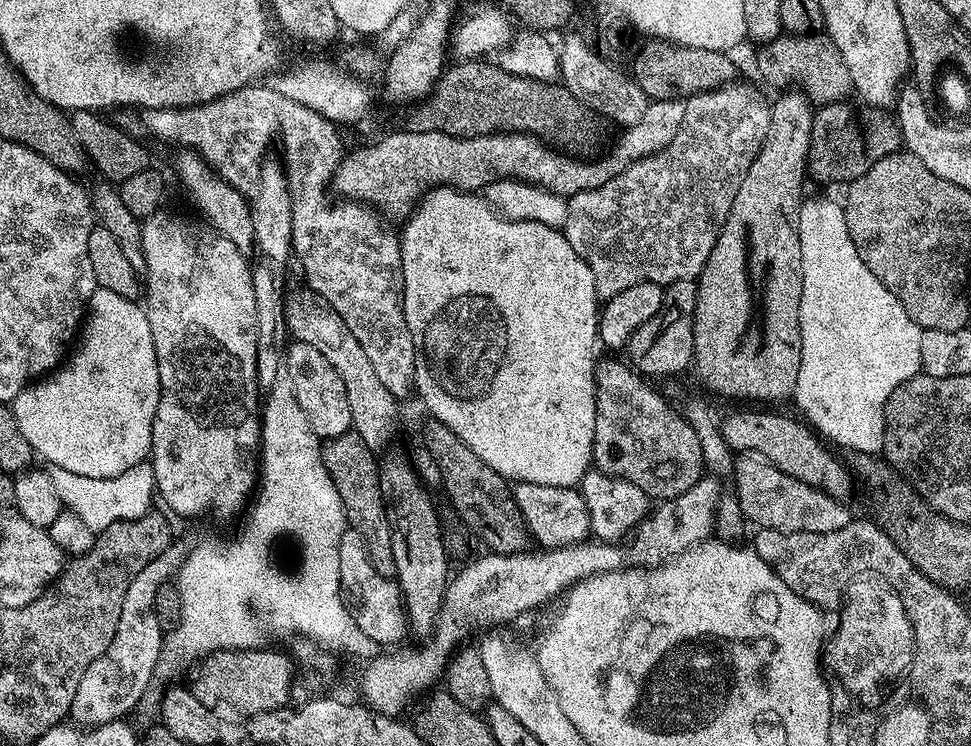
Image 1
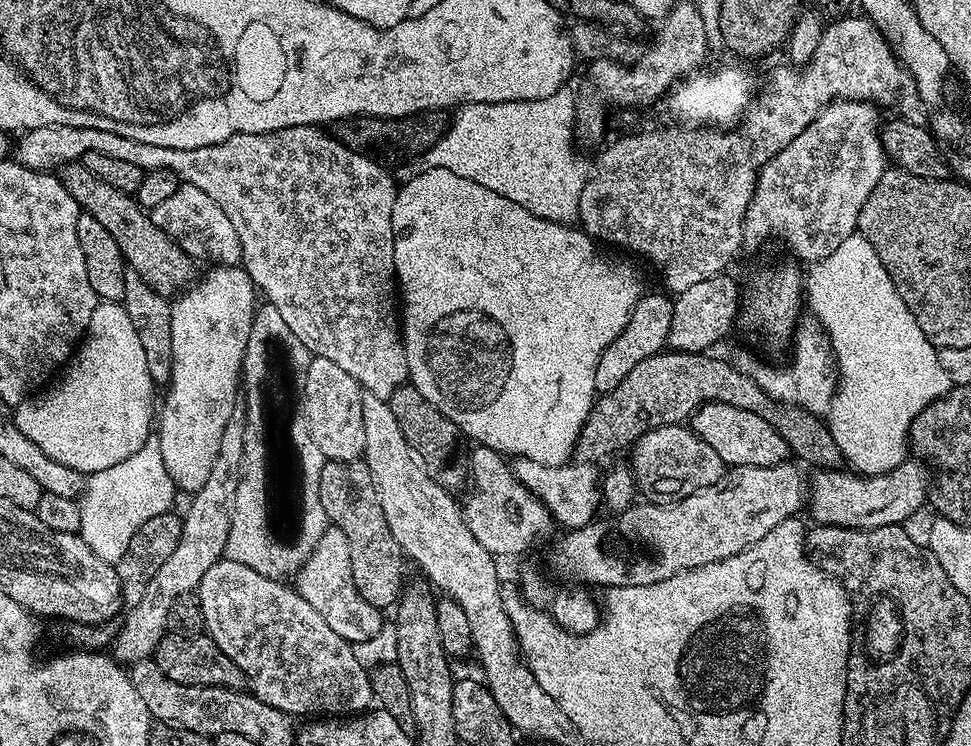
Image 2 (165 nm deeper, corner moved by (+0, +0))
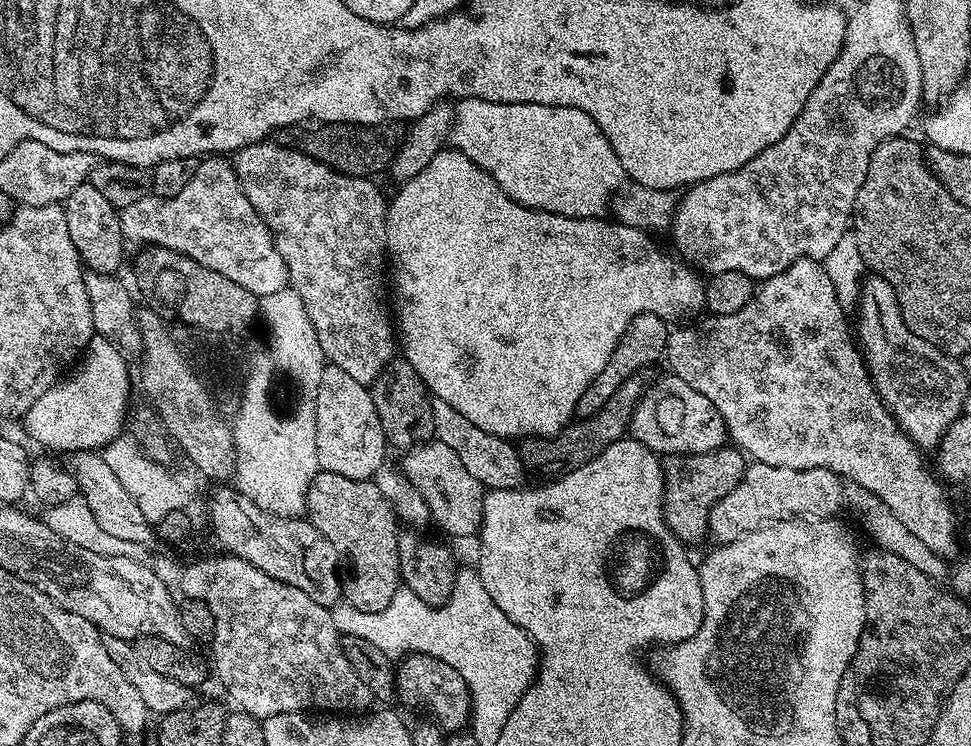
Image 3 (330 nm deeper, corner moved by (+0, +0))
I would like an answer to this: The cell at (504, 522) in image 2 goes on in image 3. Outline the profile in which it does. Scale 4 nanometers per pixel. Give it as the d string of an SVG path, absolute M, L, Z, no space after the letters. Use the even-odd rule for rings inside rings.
M438 439L417 444L420 444L417 448L415 446L409 447L403 453L403 456L405 455L404 468L402 467L404 479L416 487L418 494L422 494L428 507L429 517L435 523L437 520L438 523L444 524L445 530L452 536L475 537L480 531L480 520L484 517L484 497L486 495L484 485L478 482L478 478L472 477L470 470L466 470L466 466L462 466L462 458L458 458L458 454L454 454L454 450L450 450L450 446L446 446Z

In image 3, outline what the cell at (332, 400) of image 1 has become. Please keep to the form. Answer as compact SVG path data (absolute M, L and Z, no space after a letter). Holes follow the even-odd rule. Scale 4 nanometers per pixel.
M333 364L325 367L316 391L316 445L321 469L330 474L342 474L342 478L370 480L385 467L386 441L382 422L378 422L378 410L374 410L371 391L362 382L354 382L346 370L338 370L338 366Z

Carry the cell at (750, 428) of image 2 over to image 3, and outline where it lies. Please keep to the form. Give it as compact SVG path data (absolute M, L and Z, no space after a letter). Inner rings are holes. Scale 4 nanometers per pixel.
M665 374L657 384L649 383L645 387L632 415L630 436L664 458L706 454L729 443L726 422L714 408L714 402L671 374Z

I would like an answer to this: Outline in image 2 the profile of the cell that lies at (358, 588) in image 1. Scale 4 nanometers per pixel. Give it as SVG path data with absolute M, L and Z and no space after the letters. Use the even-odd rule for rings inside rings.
M329 526L317 542L310 558L294 576L294 587L322 618L326 618L326 626L338 634L338 638L354 645L374 638L385 627L381 609L370 606L366 598L354 586L352 567L350 566L350 542L346 542L346 534L342 530Z

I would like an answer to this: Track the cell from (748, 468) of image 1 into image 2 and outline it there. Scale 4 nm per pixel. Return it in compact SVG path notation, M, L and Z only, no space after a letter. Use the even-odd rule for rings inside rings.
M907 458L904 459L903 462L897 466L892 472L883 473L881 476L862 476L859 474L853 474L848 470L820 470L815 473L816 477L811 477L810 487L806 492L806 504L810 509L812 507L812 511L810 511L810 516L813 520L816 521L817 525L821 526L831 526L833 528L854 528L857 525L861 525L864 529L868 528L881 528L882 526L890 526L891 524L899 524L903 525L905 523L904 520L908 520L912 515L915 514L916 511L919 510L923 504L926 504L928 493L930 490L930 474L927 470L927 467L921 463L921 461L915 458Z

